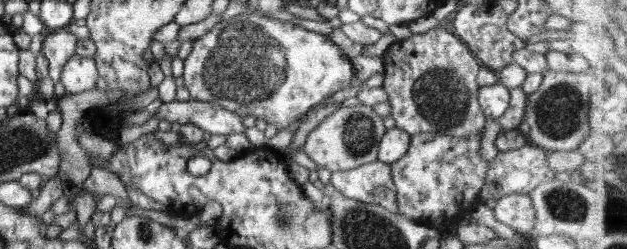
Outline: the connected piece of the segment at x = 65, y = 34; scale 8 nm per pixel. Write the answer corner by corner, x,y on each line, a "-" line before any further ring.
69,27
57,29
44,37
42,52
49,62
49,78
58,83
66,62
75,54
77,36
70,33

